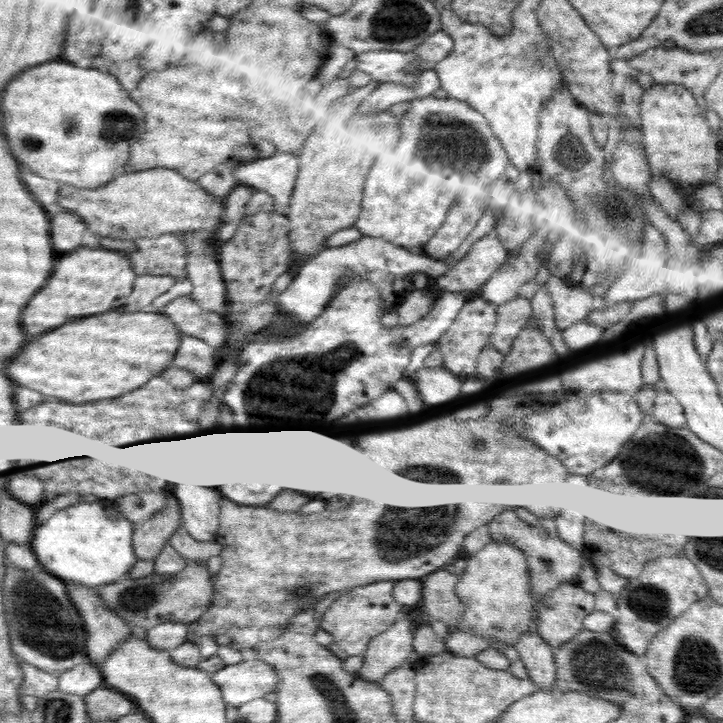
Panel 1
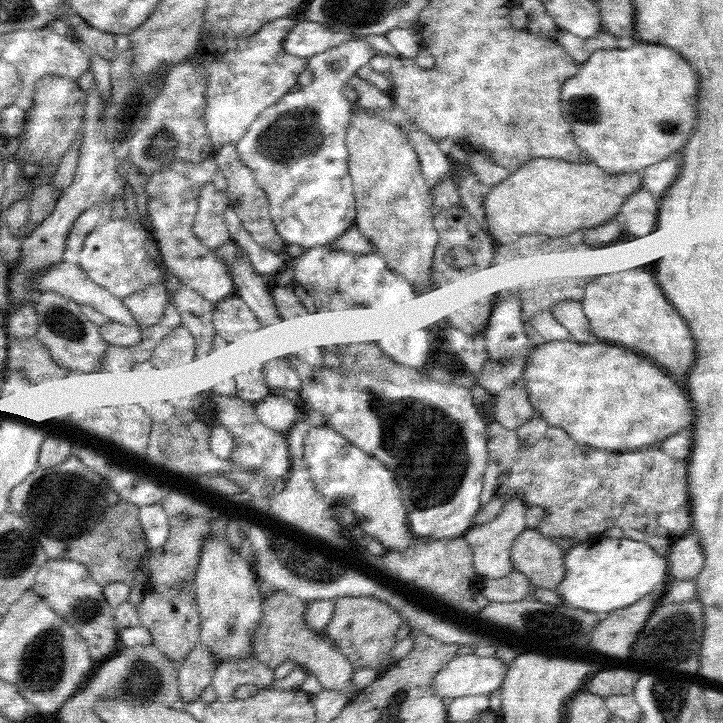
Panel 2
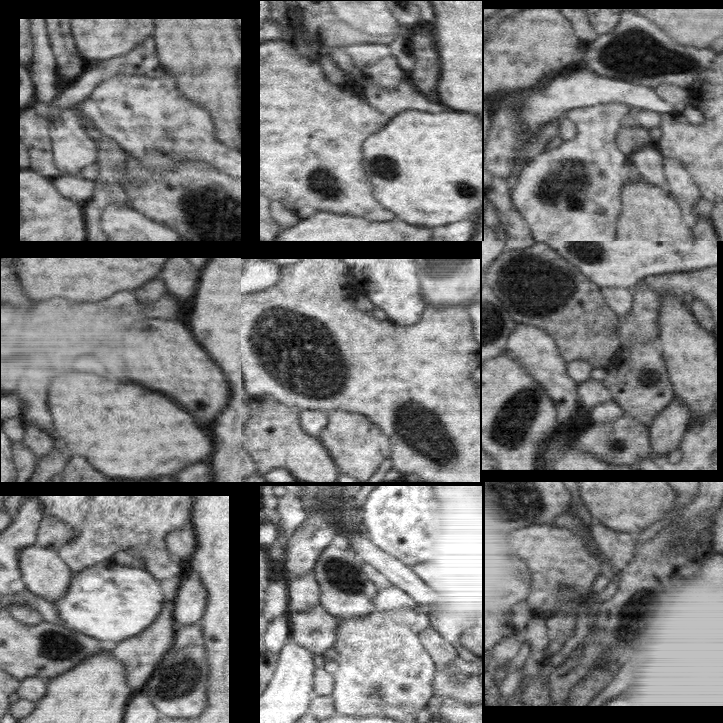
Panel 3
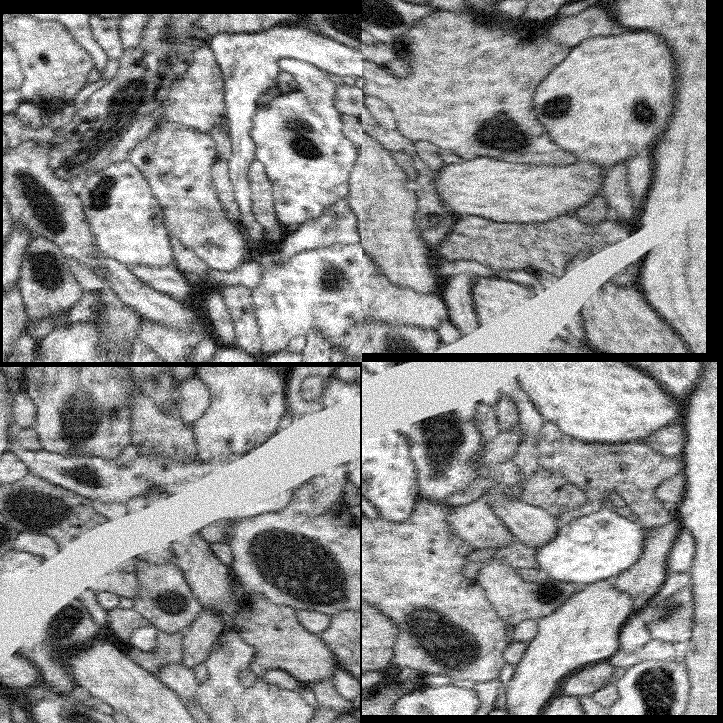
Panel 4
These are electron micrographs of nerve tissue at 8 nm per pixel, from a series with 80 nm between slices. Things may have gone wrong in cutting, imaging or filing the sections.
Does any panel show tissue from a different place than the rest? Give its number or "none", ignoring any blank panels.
none

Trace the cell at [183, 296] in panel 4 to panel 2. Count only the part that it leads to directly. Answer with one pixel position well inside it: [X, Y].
[149, 306]

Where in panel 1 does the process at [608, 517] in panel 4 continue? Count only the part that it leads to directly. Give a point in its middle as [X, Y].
[93, 544]

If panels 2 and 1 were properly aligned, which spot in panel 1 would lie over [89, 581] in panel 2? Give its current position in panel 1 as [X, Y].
[643, 573]

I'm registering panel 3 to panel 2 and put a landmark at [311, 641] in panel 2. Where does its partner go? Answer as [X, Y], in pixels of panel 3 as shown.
[304, 447]

